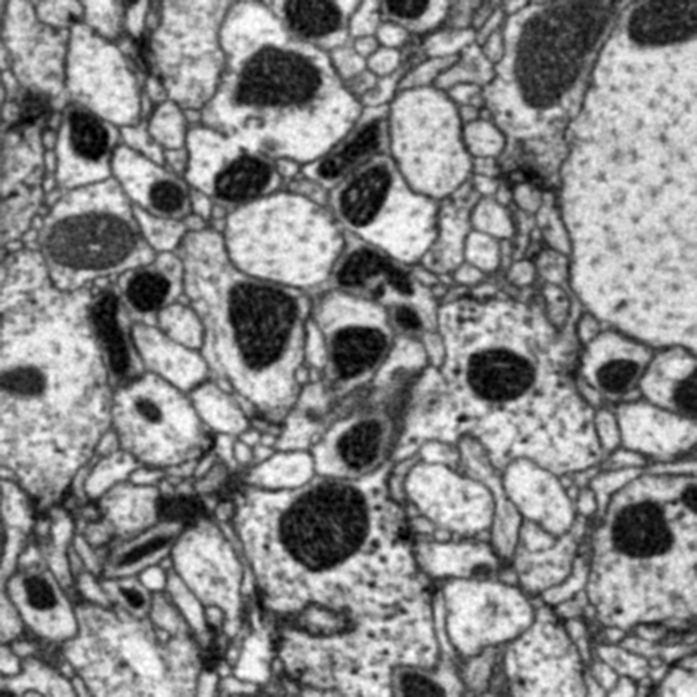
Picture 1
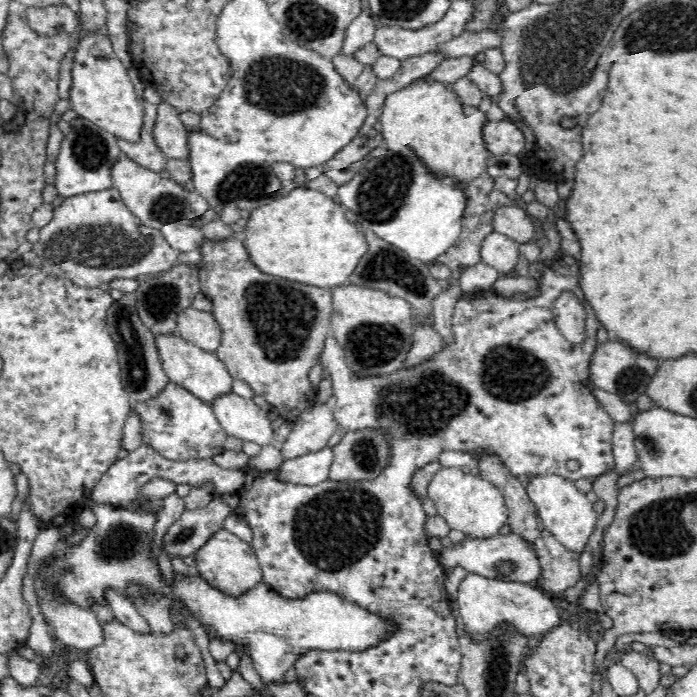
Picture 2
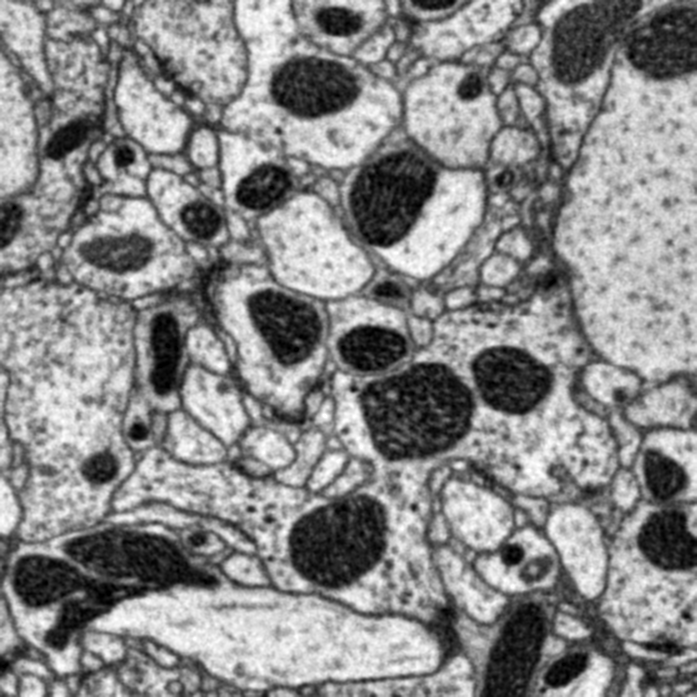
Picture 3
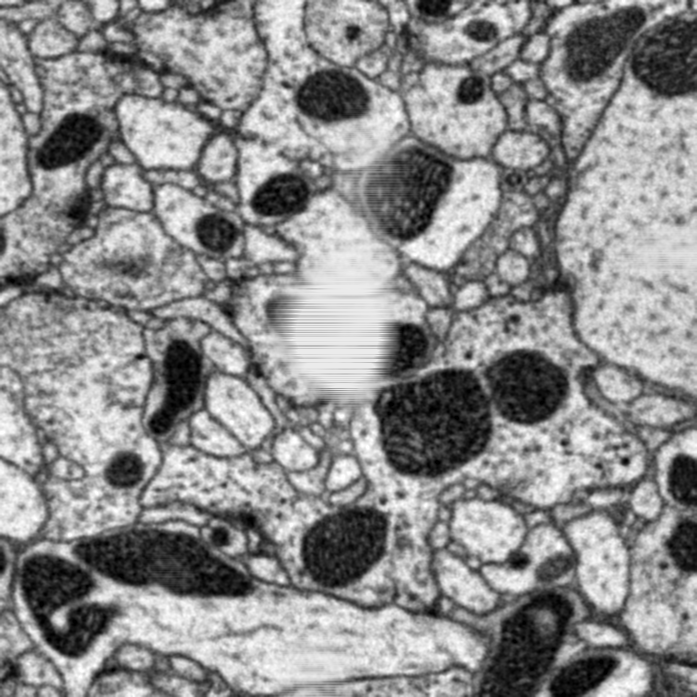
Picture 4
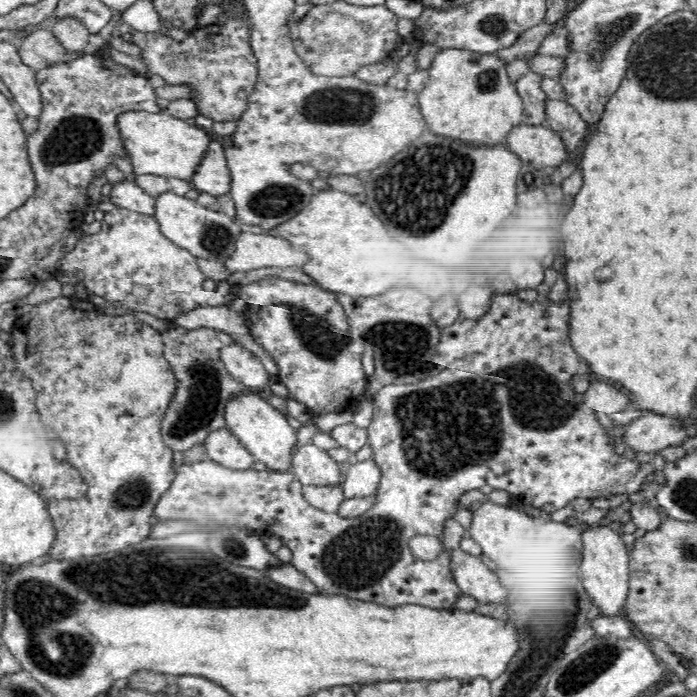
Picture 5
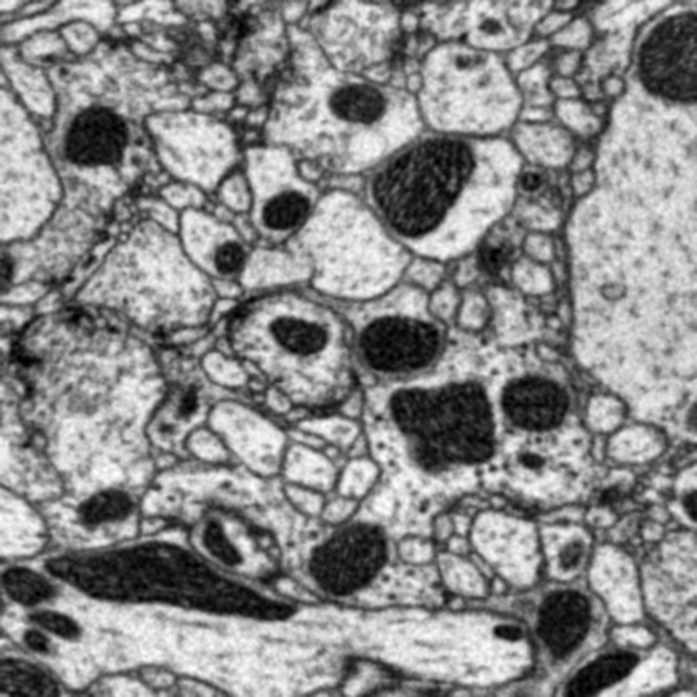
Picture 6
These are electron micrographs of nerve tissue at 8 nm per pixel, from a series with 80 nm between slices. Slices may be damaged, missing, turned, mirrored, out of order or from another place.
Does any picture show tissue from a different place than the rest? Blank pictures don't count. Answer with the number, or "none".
none

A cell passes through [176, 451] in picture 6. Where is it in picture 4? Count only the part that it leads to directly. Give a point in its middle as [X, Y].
[173, 346]

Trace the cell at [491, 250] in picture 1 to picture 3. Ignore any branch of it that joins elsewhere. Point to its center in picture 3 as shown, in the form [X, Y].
[498, 271]

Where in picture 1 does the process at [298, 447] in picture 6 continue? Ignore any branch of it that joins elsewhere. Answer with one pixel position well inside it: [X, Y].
[220, 411]

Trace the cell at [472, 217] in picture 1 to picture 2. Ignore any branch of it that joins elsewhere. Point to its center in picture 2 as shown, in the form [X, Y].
[515, 222]

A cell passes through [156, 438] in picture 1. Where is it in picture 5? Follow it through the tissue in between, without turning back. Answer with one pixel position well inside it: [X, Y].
[223, 448]

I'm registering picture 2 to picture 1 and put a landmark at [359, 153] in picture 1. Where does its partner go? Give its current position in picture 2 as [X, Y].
[350, 156]

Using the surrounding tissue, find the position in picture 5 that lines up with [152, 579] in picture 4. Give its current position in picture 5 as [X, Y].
[149, 592]

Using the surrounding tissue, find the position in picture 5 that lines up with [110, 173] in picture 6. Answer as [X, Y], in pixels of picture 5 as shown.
[95, 173]

